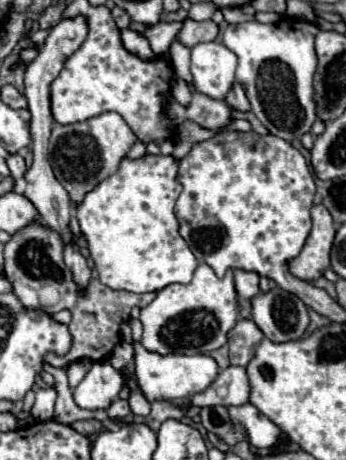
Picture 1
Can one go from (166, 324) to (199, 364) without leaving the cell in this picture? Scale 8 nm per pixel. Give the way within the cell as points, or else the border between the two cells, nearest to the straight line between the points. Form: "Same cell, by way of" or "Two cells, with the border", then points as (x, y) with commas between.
Two cells, with the border (141, 342), (142, 347), (145, 347), (148, 351), (155, 351), (162, 355), (208, 354)

